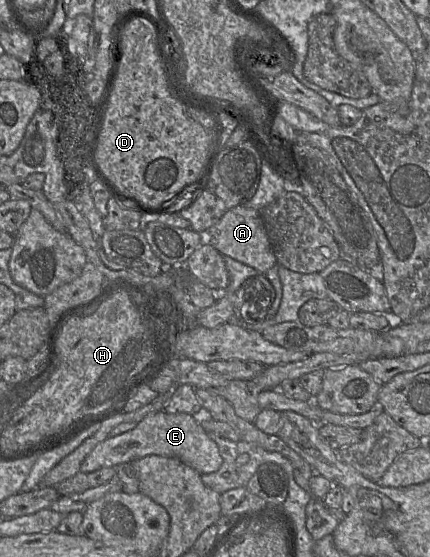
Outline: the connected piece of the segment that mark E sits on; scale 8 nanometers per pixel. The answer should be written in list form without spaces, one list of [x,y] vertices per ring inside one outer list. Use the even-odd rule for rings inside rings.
[[[162,410],[146,416],[134,429],[109,437],[96,445],[82,462],[80,471],[93,472],[103,467],[118,466],[150,455],[177,458],[199,474],[215,472],[223,462],[217,444],[193,415],[170,414]]]

